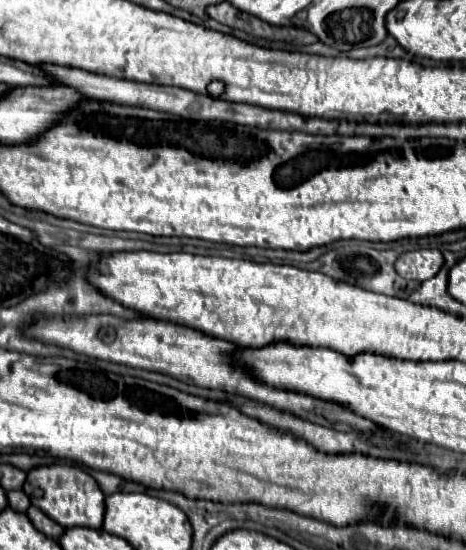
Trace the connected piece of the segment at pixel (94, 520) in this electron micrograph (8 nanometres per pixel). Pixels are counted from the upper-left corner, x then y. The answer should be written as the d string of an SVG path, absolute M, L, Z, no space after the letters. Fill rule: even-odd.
M55 463L55 465L43 465L43 467L35 467L27 473L27 481L23 491L31 497L31 503L35 507L39 507L45 515L49 515L53 521L57 521L61 527L91 527L91 529L99 529L103 525L103 513L105 513L105 495L99 489L97 481L83 471L81 467L75 465L63 465L63 463ZM41 489L43 495L35 497L33 491Z

